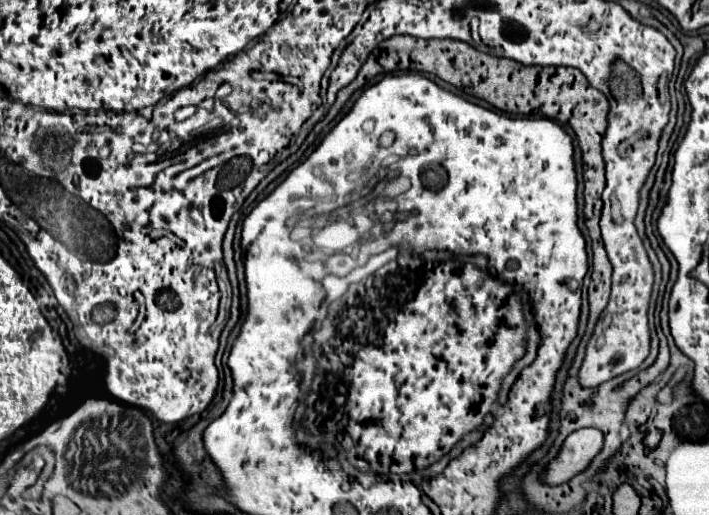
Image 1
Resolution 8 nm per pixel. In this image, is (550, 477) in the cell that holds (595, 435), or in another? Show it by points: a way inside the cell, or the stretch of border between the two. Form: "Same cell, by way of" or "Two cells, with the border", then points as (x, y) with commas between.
Same cell, by way of (580, 454)

